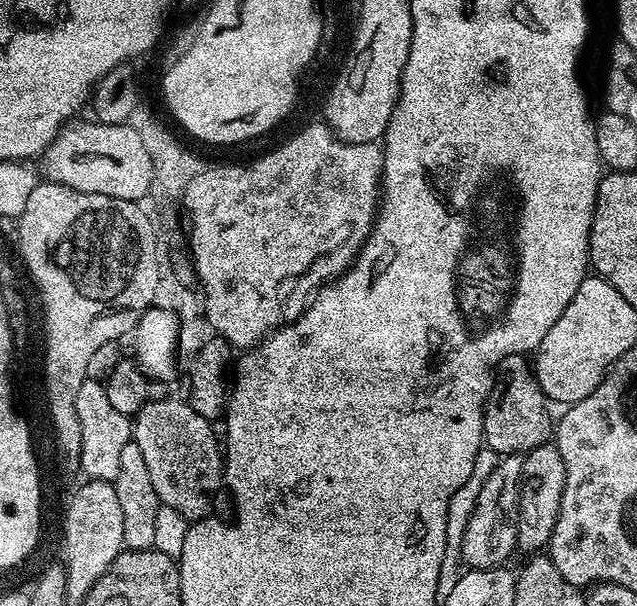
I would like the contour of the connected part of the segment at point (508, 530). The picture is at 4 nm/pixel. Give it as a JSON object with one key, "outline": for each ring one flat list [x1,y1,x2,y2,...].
{"outline":[[506,455,500,458,489,477,483,479,480,496,474,503,473,513,462,538,460,560,472,570,502,566,518,546,518,526,506,521,503,515,503,503,511,508,518,502,518,491,523,481,523,458,520,455]]}

